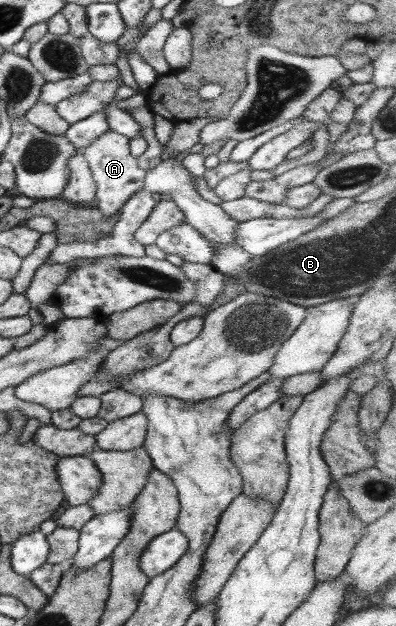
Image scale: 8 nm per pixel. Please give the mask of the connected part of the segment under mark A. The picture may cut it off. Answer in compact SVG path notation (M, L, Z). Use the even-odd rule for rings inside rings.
M109 130L93 140L81 153L85 156L96 183L96 204L100 212L106 217L116 216L123 204L144 186L147 175L147 171L138 166L137 158L130 155L129 138L118 134L118 131Z

